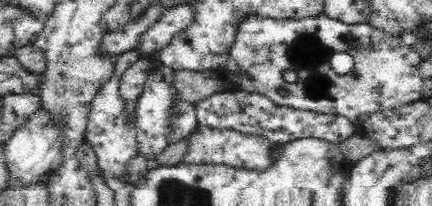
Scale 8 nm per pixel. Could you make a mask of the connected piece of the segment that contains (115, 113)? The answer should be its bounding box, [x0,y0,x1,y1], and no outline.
[86,49,140,176]

